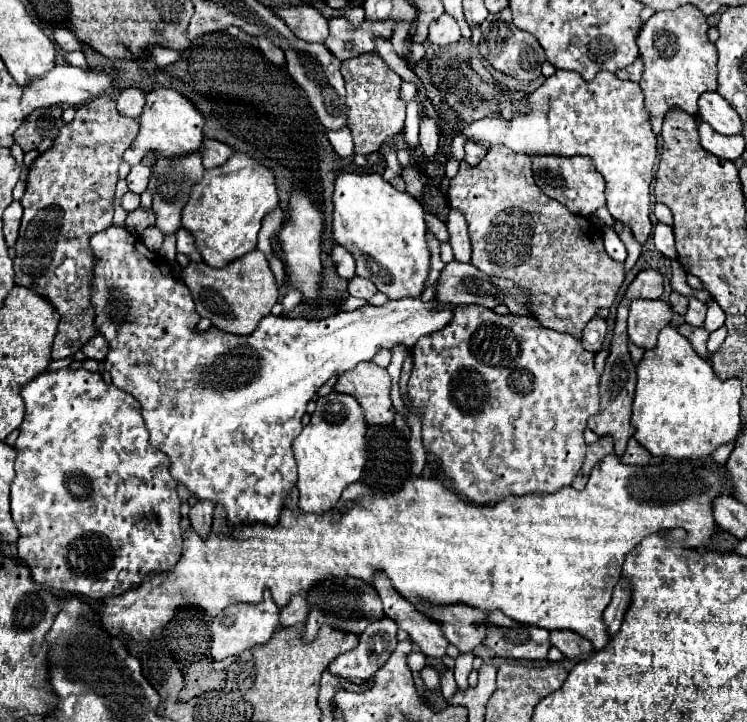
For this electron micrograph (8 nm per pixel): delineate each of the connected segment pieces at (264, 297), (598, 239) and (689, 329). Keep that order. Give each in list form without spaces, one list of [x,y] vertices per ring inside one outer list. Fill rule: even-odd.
[[[258,249],[250,251],[242,259],[232,261],[222,269],[214,269],[204,261],[190,261],[182,269],[182,281],[188,285],[200,317],[210,319],[212,325],[220,331],[228,331],[234,335],[250,335],[256,329],[256,323],[266,317],[278,301],[278,287],[274,275],[268,267],[266,257]]]
[[[498,147],[490,151],[476,167],[460,161],[460,169],[448,187],[450,207],[466,217],[472,241],[472,263],[486,275],[512,279],[528,293],[528,309],[540,325],[582,337],[582,329],[600,307],[610,307],[624,281],[624,265],[610,259],[604,251],[602,229],[590,219],[570,213],[562,203],[546,197],[534,181],[532,161],[526,155],[512,155]]]
[[[680,325],[678,331],[688,337],[692,341],[692,345],[696,347],[696,353],[704,359],[708,359],[708,347],[706,347],[706,341],[708,341],[708,331],[704,327],[692,327],[692,325]]]

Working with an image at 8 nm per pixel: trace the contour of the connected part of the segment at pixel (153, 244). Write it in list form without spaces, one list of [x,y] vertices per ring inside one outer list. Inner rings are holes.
[[[146,227],[144,233],[140,235],[140,239],[144,241],[144,245],[150,249],[150,251],[158,251],[160,245],[162,245],[162,239],[164,235],[156,229],[156,227]]]

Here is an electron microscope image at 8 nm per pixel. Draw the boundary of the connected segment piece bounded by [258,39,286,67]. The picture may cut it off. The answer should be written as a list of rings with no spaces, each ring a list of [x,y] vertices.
[[[258,39],[258,41],[260,41],[260,49],[262,49],[264,57],[266,57],[272,65],[276,65],[276,67],[284,67],[284,65],[286,65],[285,53],[280,47],[272,41],[268,41],[268,39]]]

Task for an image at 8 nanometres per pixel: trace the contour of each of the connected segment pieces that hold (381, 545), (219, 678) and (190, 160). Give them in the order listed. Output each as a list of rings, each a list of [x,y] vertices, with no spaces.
[[[608,455],[604,457],[590,473],[590,479],[586,483],[586,487],[582,491],[574,491],[572,487],[562,487],[560,491],[552,493],[552,495],[526,495],[526,497],[512,497],[512,499],[504,499],[496,505],[474,505],[468,501],[462,501],[458,495],[454,495],[450,489],[446,489],[438,479],[408,479],[402,485],[402,491],[394,493],[394,495],[376,495],[372,493],[372,489],[368,489],[366,485],[362,485],[360,481],[354,483],[352,487],[348,487],[348,491],[344,491],[344,495],[340,497],[340,501],[326,513],[322,515],[292,515],[290,511],[282,511],[280,513],[280,521],[278,525],[270,527],[270,525],[262,525],[256,523],[252,527],[244,527],[244,531],[230,531],[230,537],[226,535],[216,535],[210,533],[210,537],[204,541],[200,539],[192,529],[184,533],[184,553],[180,557],[180,563],[176,563],[176,567],[172,567],[172,571],[164,571],[160,575],[150,575],[140,587],[134,587],[130,591],[126,591],[124,595],[112,597],[112,599],[104,599],[102,607],[98,609],[100,613],[100,621],[108,631],[114,631],[114,635],[122,635],[124,641],[128,643],[128,639],[152,639],[154,635],[162,633],[164,625],[174,617],[174,611],[178,607],[200,607],[206,611],[206,615],[216,617],[224,607],[228,607],[230,603],[258,603],[262,599],[262,591],[270,589],[272,597],[276,601],[278,607],[286,605],[288,599],[292,595],[304,595],[308,591],[308,587],[316,585],[318,581],[330,579],[330,577],[346,577],[352,575],[356,579],[364,579],[366,583],[372,583],[372,573],[376,569],[386,571],[386,575],[390,577],[394,589],[404,595],[410,603],[414,603],[416,607],[420,605],[448,605],[448,603],[466,603],[478,609],[500,609],[506,617],[518,621],[518,623],[528,623],[528,625],[536,625],[536,627],[544,627],[544,629],[570,629],[576,631],[578,635],[586,637],[588,641],[592,641],[594,649],[604,649],[608,643],[608,631],[604,627],[602,621],[602,611],[608,607],[610,597],[612,597],[612,589],[616,587],[618,579],[620,579],[620,571],[622,571],[622,563],[624,557],[650,533],[656,533],[660,529],[676,529],[682,527],[688,531],[688,543],[692,547],[702,547],[708,543],[710,535],[714,533],[714,519],[712,519],[712,507],[710,507],[710,499],[714,499],[716,495],[720,495],[720,475],[704,469],[704,467],[692,467],[692,461],[676,461],[676,459],[666,459],[666,467],[656,465],[656,467],[636,467],[636,465],[624,465],[620,463],[620,459],[616,455]]]
[[[200,659],[200,663],[192,663],[188,671],[184,671],[184,697],[204,695],[204,691],[224,691],[226,671],[214,671],[210,659]]]
[[[194,151],[180,157],[158,157],[152,165],[152,175],[148,183],[148,191],[152,191],[152,211],[156,213],[156,227],[164,235],[172,235],[180,229],[182,221],[182,207],[188,203],[188,197],[192,193],[192,187],[204,177],[204,165],[202,165],[202,153]]]

